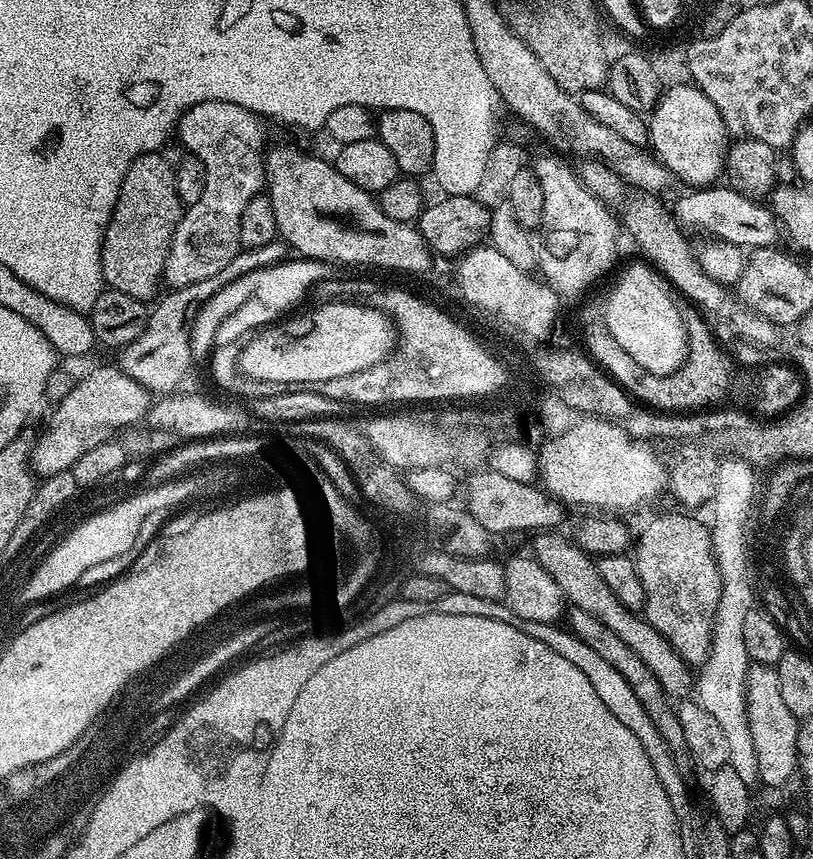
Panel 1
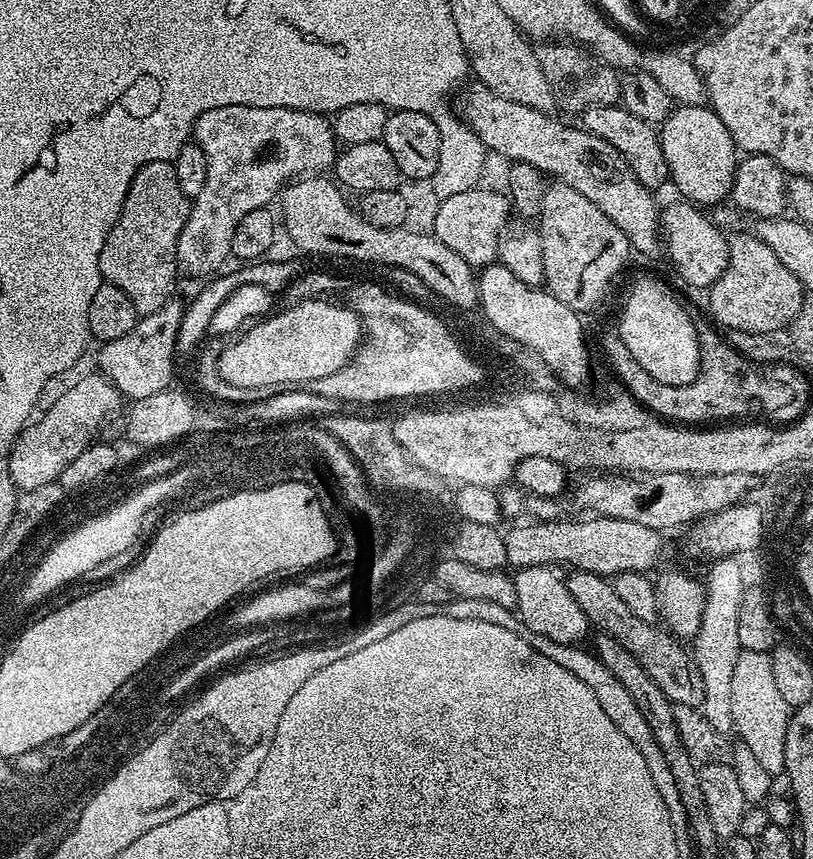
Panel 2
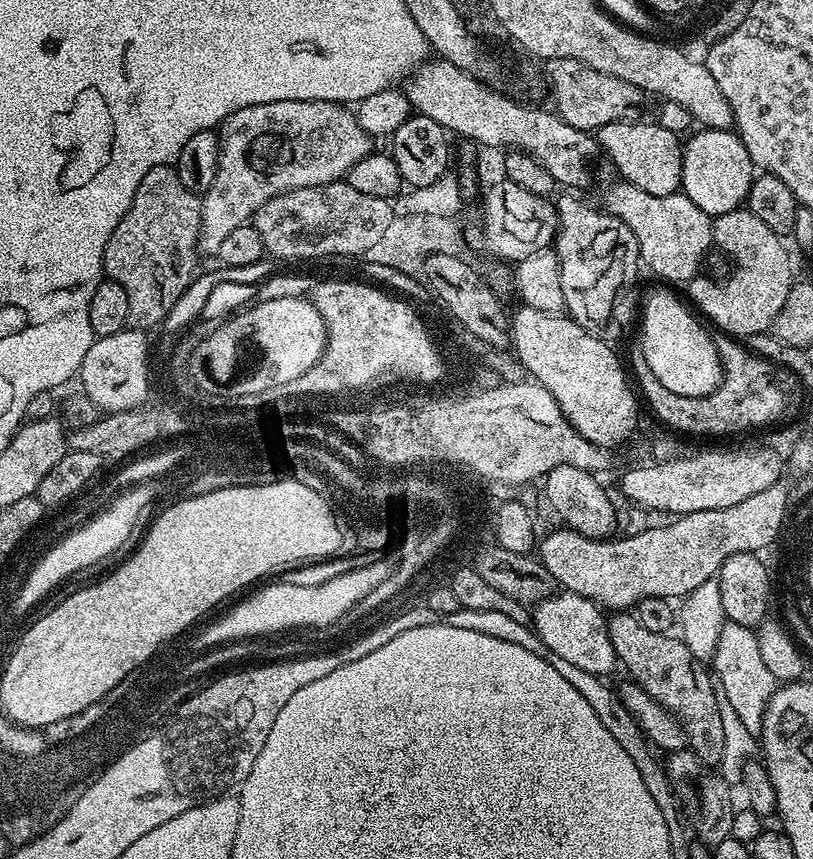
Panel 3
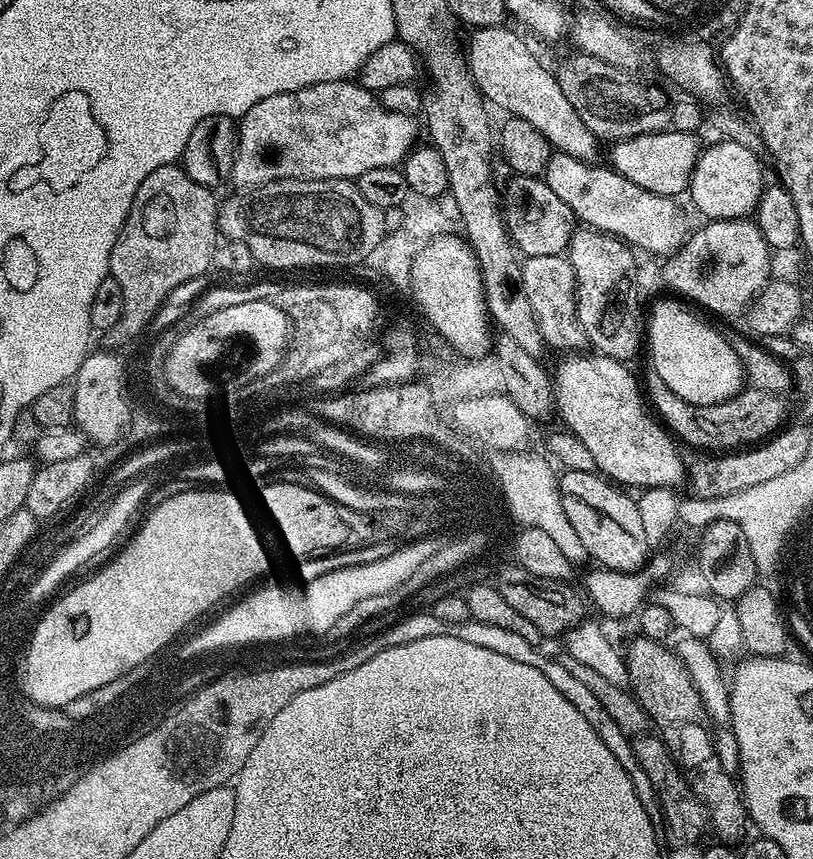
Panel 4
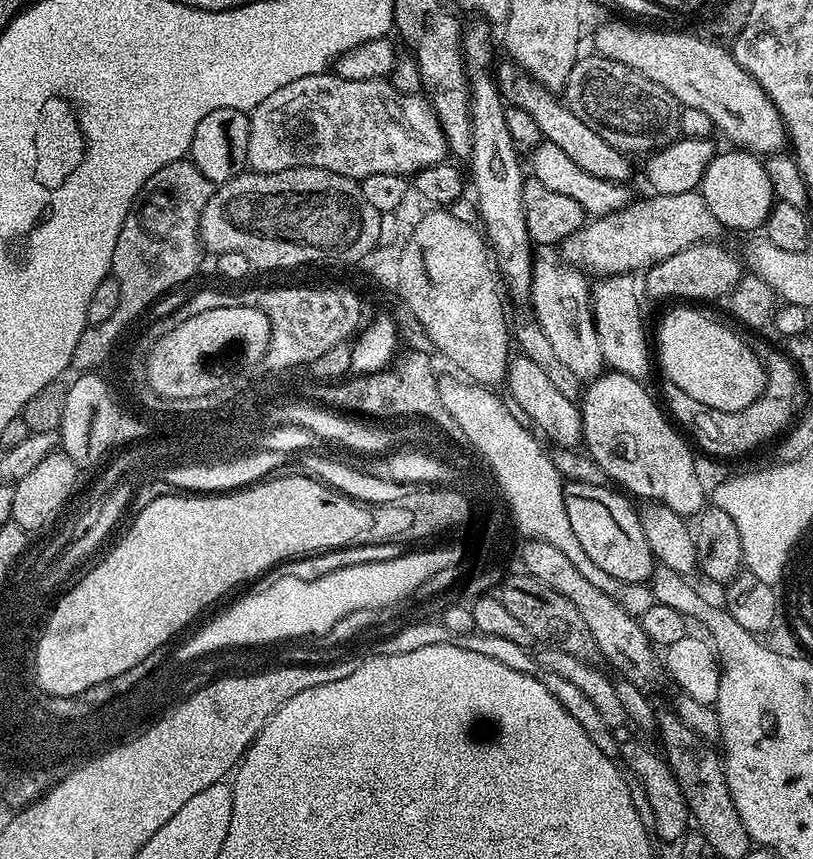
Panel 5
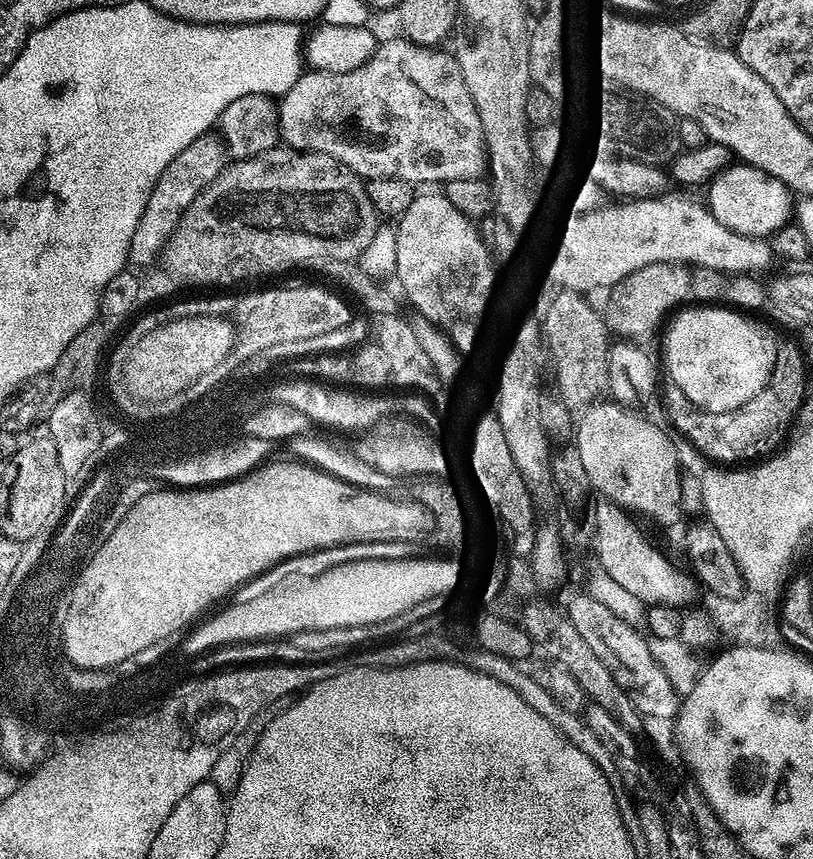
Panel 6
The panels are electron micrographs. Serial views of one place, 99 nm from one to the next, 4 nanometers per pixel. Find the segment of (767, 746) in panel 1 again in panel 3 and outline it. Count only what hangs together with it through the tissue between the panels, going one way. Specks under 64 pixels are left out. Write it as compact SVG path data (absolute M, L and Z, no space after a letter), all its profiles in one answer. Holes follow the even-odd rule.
M727 621L718 638L713 657L710 659L713 673L718 685L724 688L726 698L734 707L746 729L759 735L763 731L765 710L768 700L775 692L778 681L766 667L766 662L759 653L758 640L755 631L740 623Z

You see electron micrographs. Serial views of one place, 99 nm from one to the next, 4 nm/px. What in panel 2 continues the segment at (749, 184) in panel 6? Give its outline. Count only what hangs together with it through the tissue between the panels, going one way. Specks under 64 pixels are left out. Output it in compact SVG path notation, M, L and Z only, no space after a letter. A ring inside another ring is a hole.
M704 104L673 107L658 131L671 183L676 183L685 201L705 206L729 199L738 163L738 149L730 130L726 130L722 118L718 118L711 107Z

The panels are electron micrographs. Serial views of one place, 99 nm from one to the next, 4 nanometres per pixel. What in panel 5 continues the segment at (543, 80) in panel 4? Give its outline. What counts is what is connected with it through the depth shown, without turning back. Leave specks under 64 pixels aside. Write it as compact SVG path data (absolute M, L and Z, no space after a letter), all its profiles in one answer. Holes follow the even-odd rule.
M504 62L498 73L499 90L509 105L526 110L534 122L538 122L541 137L547 143L558 146L575 164L582 166L586 174L594 174L594 178L613 180L615 184L624 184L632 176L632 164L627 155L610 146L596 131L588 125L575 111L571 112L556 95L545 85L537 84L531 76L520 71L515 64Z

